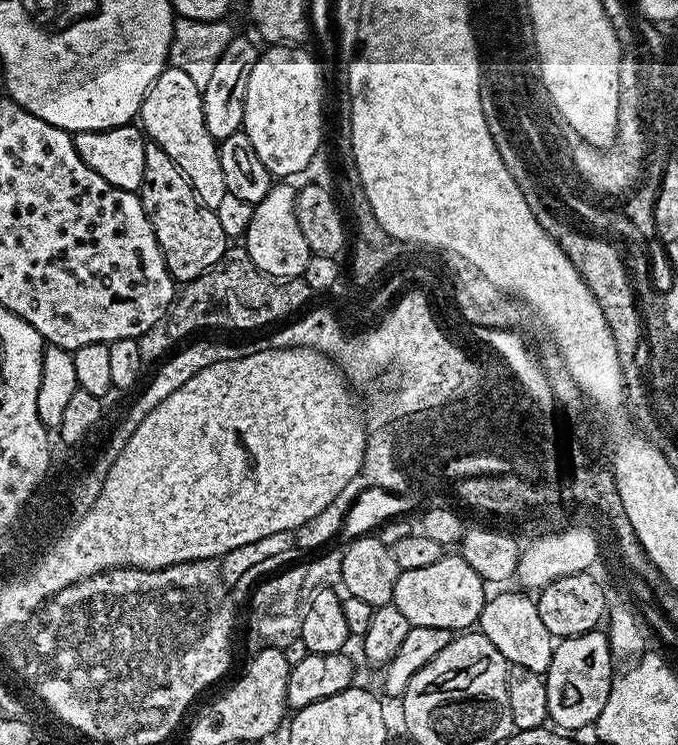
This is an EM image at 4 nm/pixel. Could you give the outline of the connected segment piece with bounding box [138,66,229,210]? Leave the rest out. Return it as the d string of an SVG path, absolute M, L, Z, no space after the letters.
M166 66L160 71L142 102L138 124L151 143L162 146L162 150L166 150L170 158L174 158L178 170L186 174L196 197L206 207L220 210L229 195L226 179L222 174L218 142L210 134L210 130L206 130L203 101L203 91L194 86L193 79L185 71Z

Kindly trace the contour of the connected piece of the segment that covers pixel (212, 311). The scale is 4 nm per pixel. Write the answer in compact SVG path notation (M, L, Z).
M230 246L213 268L179 289L166 316L168 336L184 342L189 339L187 336L191 332L200 332L203 328L260 328L263 324L275 325L280 322L275 320L299 313L305 307L303 304L313 296L304 279L278 280L275 276L267 276L258 270L258 266L254 266L247 248Z

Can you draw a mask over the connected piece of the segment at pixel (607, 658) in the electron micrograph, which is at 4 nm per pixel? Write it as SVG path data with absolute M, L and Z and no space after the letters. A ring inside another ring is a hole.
M597 630L581 636L565 636L555 645L553 660L544 676L548 719L557 729L584 728L595 725L602 706L612 689L614 657L607 635Z

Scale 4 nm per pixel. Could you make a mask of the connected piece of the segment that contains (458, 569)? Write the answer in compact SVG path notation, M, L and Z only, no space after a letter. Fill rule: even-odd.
M445 554L431 566L400 573L394 586L392 603L406 614L412 627L442 626L453 630L468 630L479 621L486 601L486 581L458 554Z

